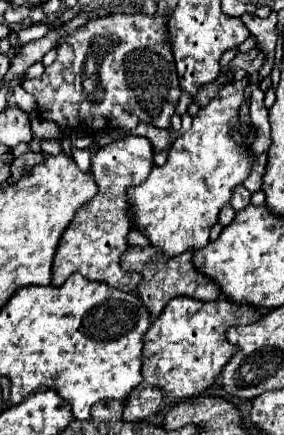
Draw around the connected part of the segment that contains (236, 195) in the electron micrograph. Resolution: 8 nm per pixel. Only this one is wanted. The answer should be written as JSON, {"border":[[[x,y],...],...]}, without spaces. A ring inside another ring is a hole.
{"border":[[[240,186],[240,188],[236,188],[234,192],[232,192],[232,200],[230,200],[230,204],[232,204],[232,208],[238,212],[238,210],[242,210],[242,208],[246,208],[248,204],[250,204],[250,192],[244,188],[244,186]]]}

